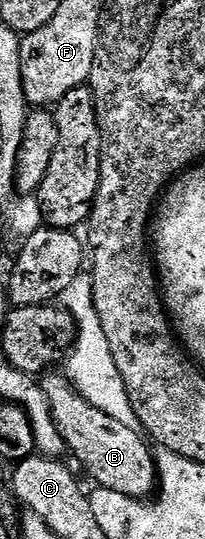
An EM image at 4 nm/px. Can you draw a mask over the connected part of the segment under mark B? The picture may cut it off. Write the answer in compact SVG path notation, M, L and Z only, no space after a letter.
M65 374L49 375L45 376L47 379L43 378L41 380L41 385L48 397L48 405L52 409L52 417L60 429L60 437L66 442L66 451L69 454L74 454L82 462L83 469L98 482L97 486L99 488L115 491L116 493L124 493L133 499L146 499L153 496L160 480L155 452L153 450L150 452L151 444L135 428L123 425L121 421L108 417L108 413L100 413L100 409L93 407L79 393Z

